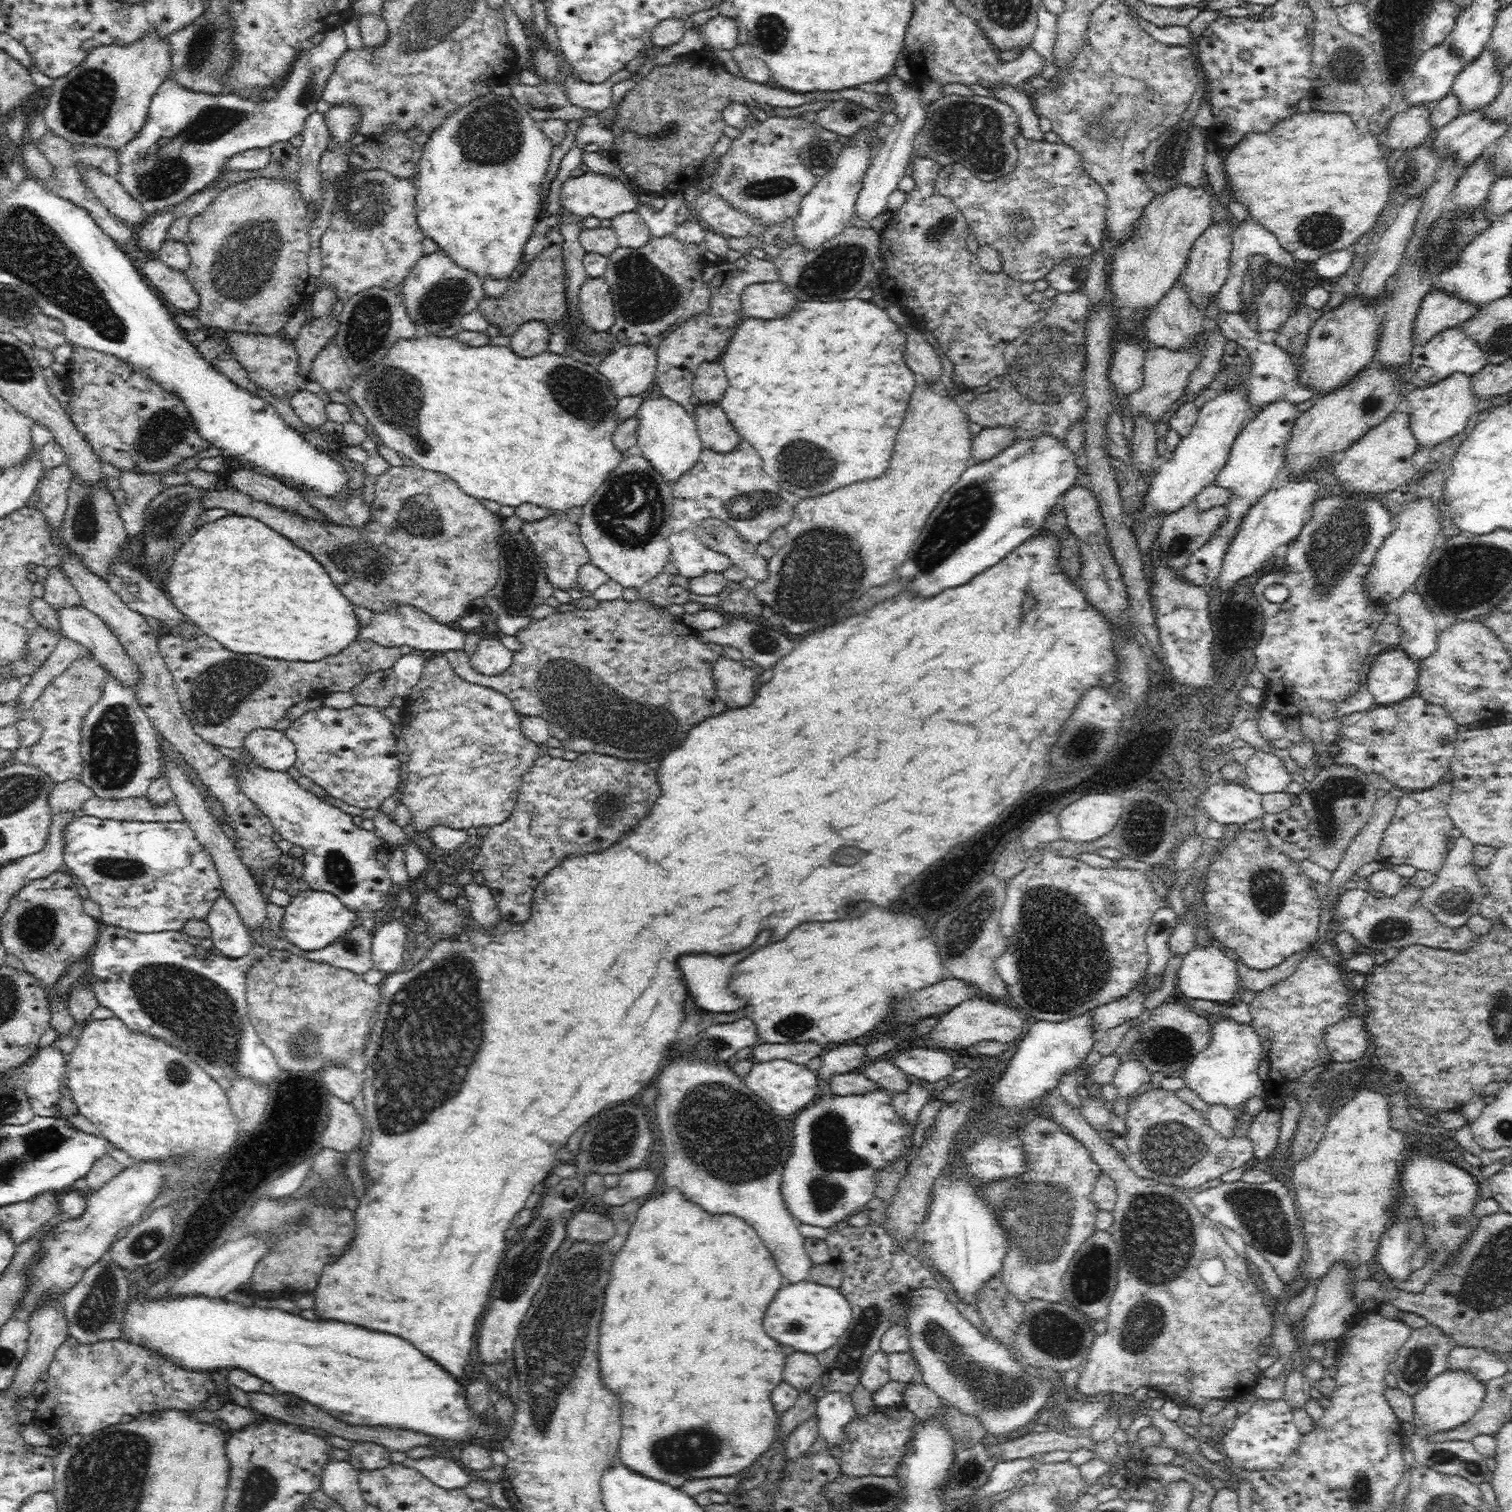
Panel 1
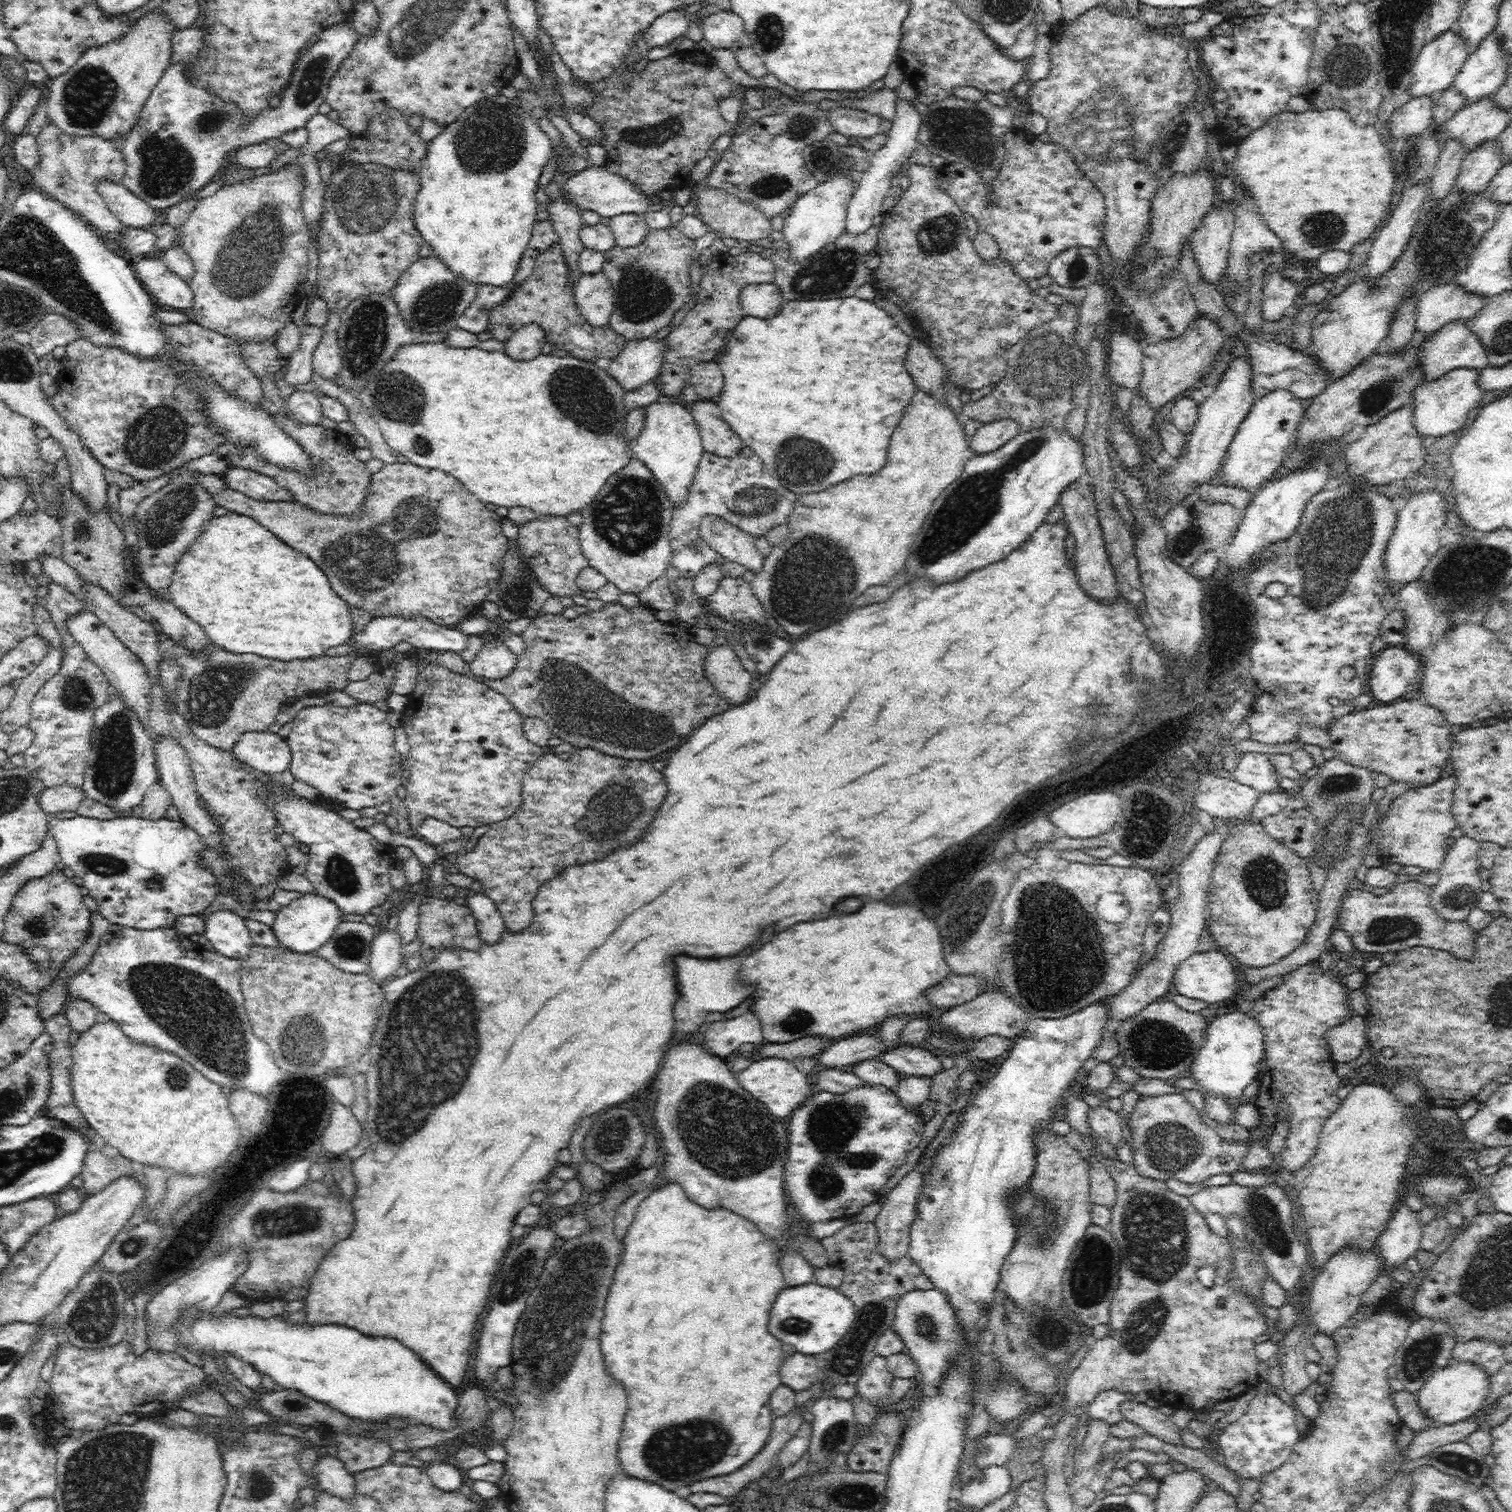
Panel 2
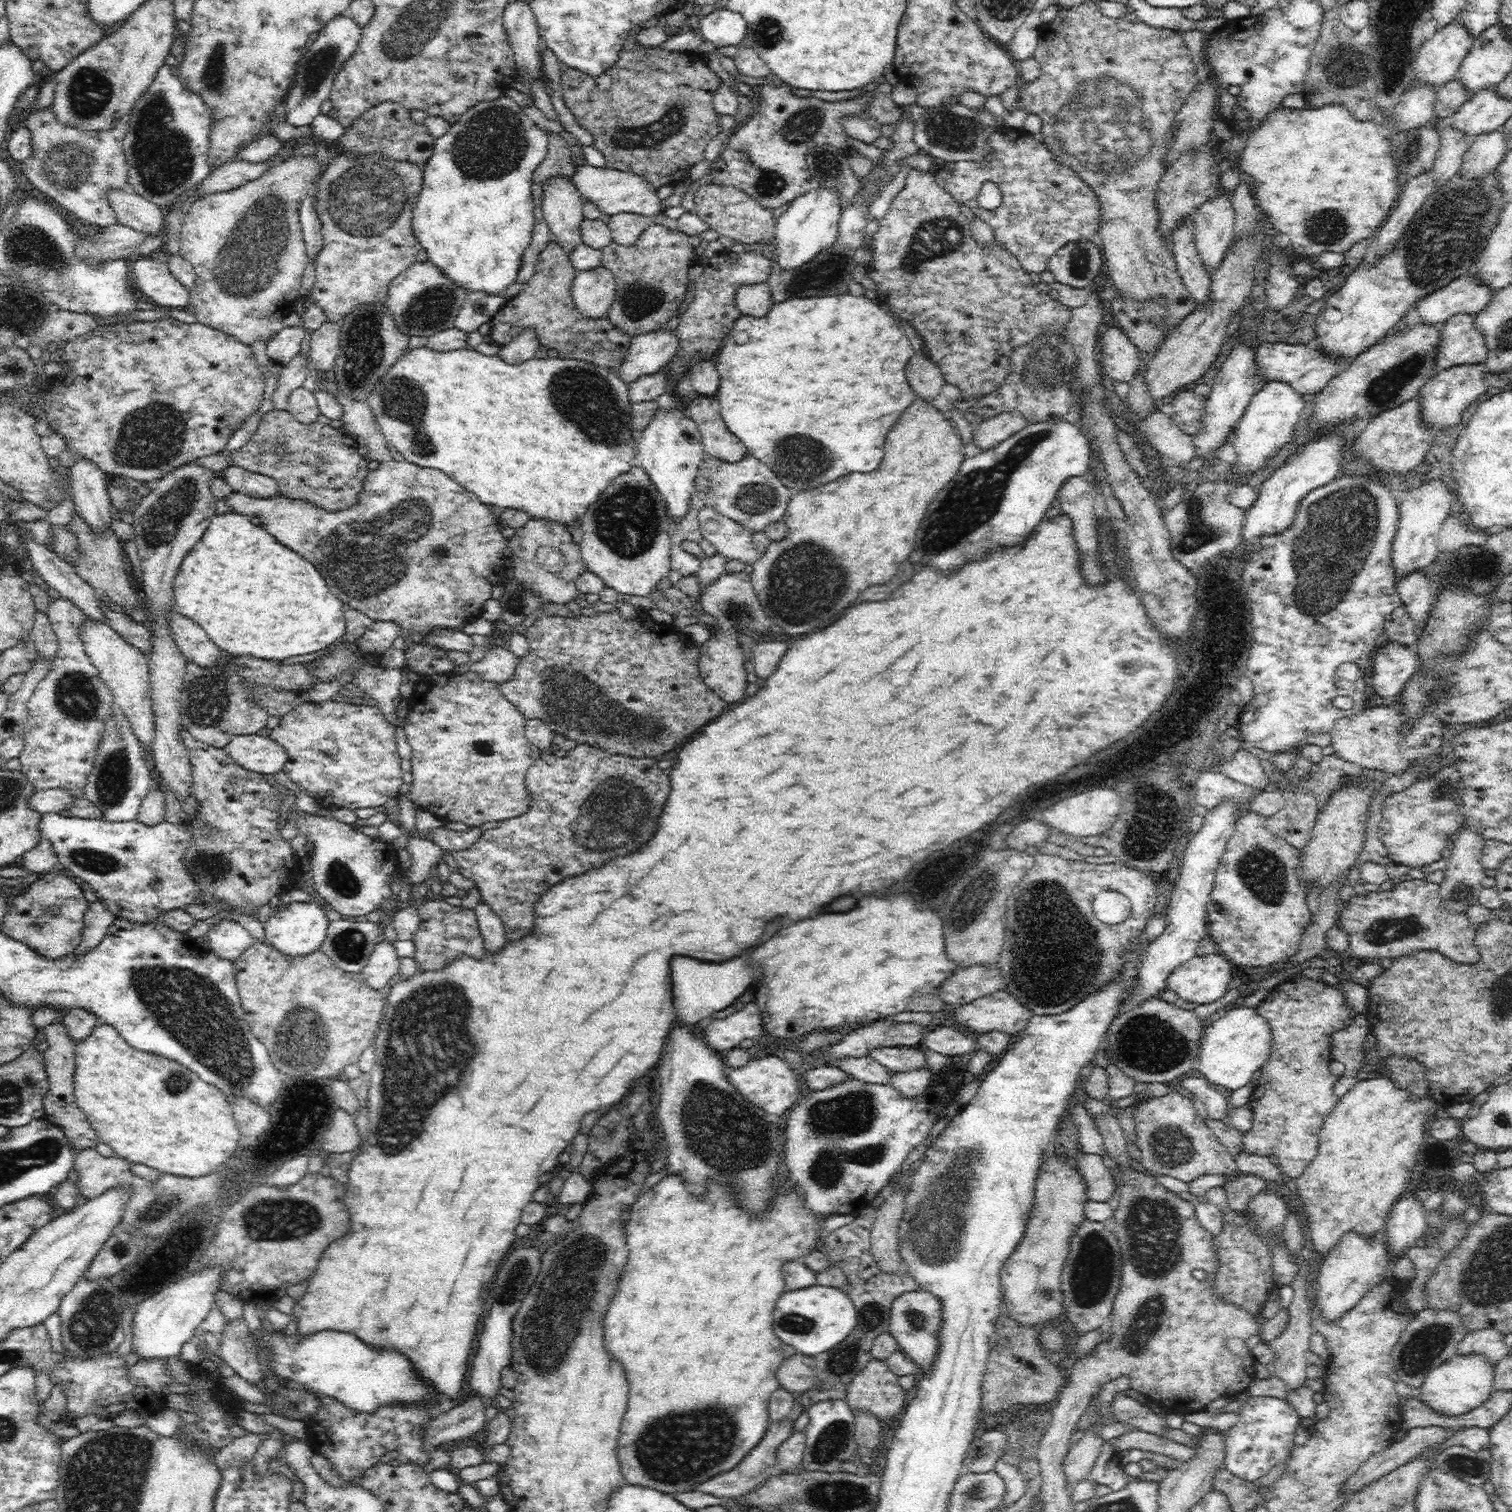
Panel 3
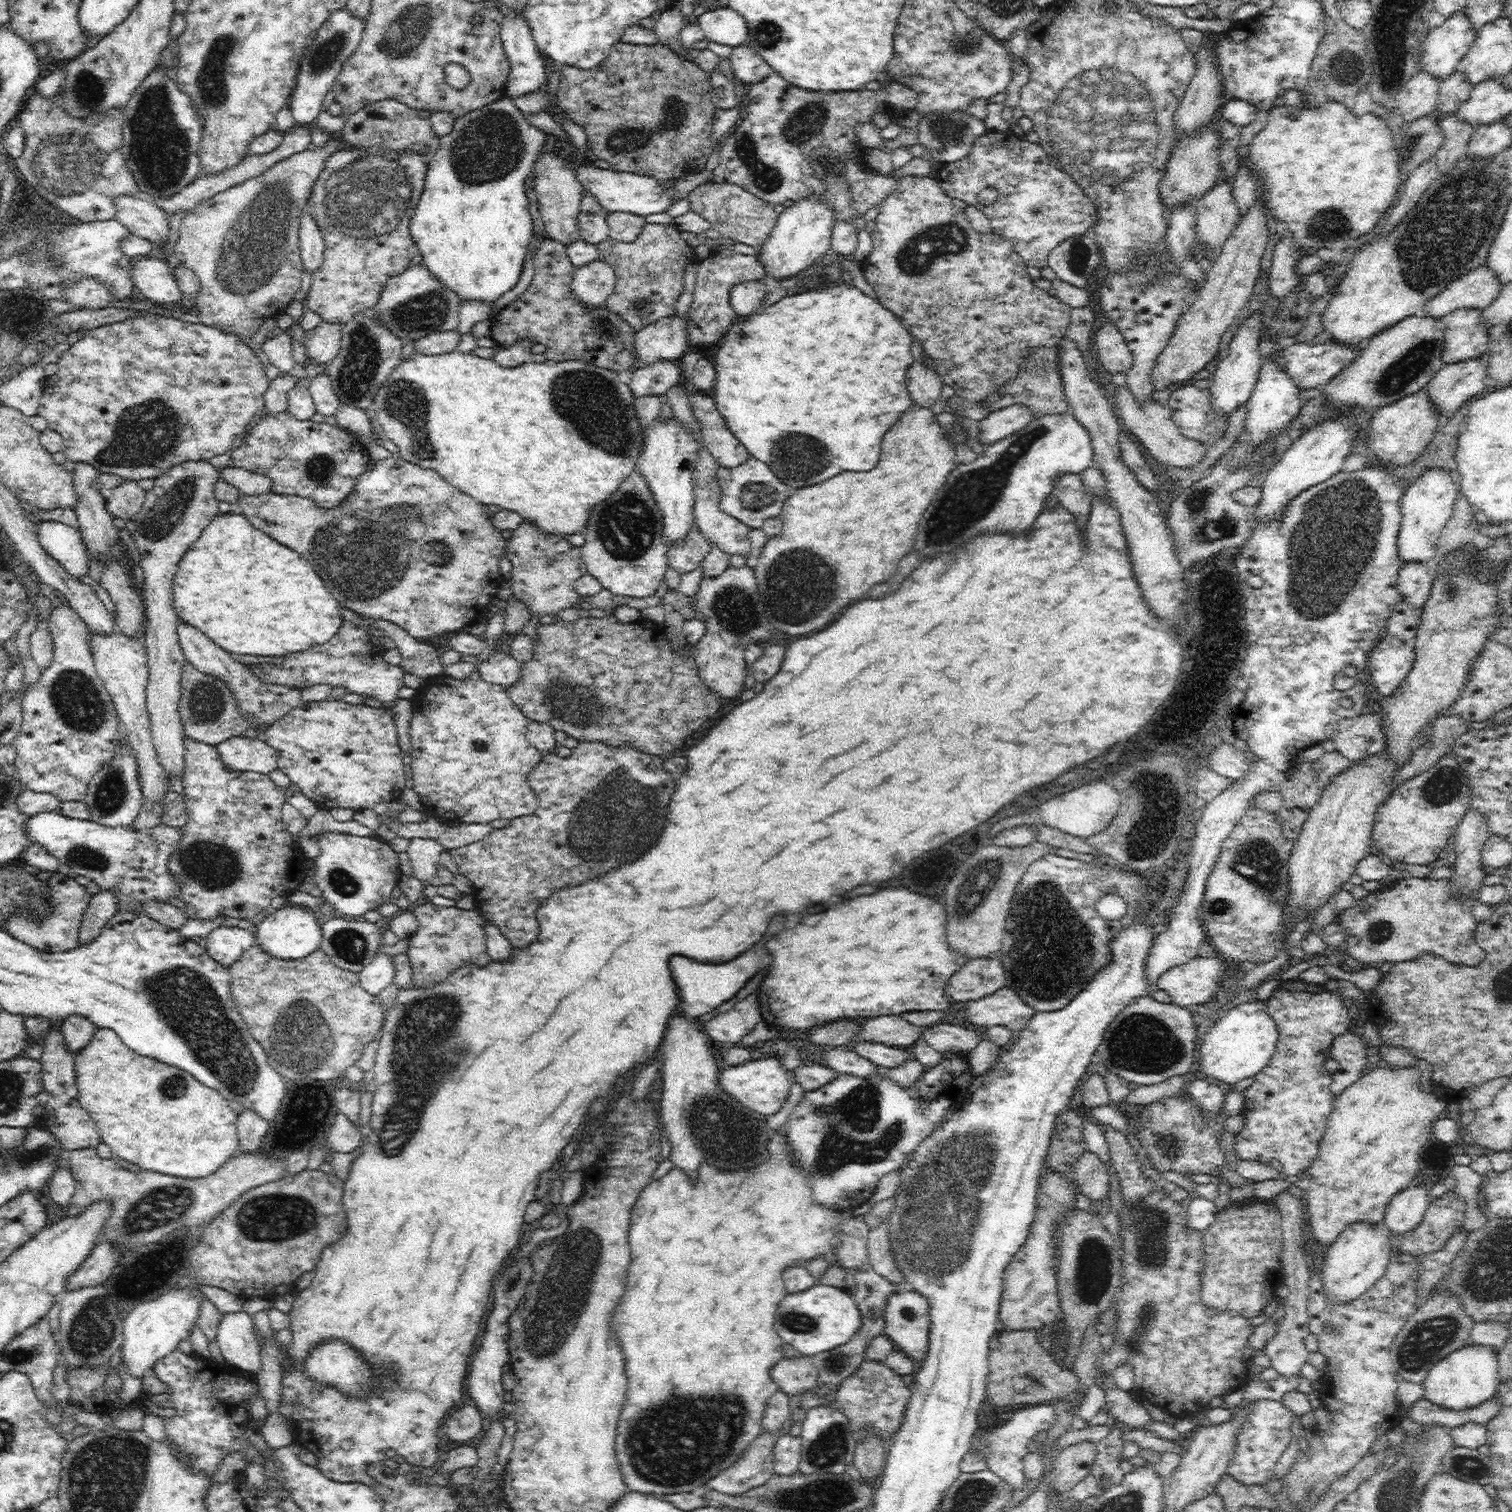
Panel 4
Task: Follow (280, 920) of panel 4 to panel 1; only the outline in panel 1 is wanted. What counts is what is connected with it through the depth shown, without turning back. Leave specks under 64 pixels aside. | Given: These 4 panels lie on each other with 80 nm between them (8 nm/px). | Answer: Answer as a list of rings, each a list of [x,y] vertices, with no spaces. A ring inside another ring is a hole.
[[[308,889],[304,892],[294,894],[292,902],[284,907],[284,918],[282,918],[282,931],[284,938],[294,943],[294,946],[302,950],[320,950],[328,944],[332,944],[336,938],[352,930],[359,925],[360,919],[356,917],[357,912],[349,910],[337,898],[334,893]]]

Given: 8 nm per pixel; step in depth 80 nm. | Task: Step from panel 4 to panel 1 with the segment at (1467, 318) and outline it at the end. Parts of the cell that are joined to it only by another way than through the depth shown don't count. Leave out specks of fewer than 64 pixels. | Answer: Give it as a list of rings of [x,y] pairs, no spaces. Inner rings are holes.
[[[1454,326],[1454,328],[1442,330],[1441,333],[1430,338],[1428,342],[1414,345],[1411,354],[1411,367],[1407,370],[1408,381],[1422,387],[1430,386],[1450,377],[1450,374],[1462,373],[1473,376],[1473,374],[1480,372],[1486,366],[1486,363],[1488,363],[1486,355],[1474,338],[1470,338],[1460,326]],[[1424,366],[1432,370],[1432,376],[1429,380],[1415,376],[1416,372]]]

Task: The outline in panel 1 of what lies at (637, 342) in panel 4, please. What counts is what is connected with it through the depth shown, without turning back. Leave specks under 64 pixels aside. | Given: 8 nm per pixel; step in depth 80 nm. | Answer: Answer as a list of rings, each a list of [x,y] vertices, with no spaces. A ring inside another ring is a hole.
[[[646,343],[618,345],[597,366],[616,398],[651,390],[655,380],[657,350]]]

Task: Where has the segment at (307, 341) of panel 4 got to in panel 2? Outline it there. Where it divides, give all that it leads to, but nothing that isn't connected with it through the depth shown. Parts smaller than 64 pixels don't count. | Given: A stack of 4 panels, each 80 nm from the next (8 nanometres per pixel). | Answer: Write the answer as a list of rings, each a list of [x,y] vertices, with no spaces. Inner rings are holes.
[[[329,313],[326,324],[322,326],[322,338],[312,354],[313,372],[332,381],[342,370],[342,355],[340,355],[339,342],[337,341],[340,325],[341,314]]]

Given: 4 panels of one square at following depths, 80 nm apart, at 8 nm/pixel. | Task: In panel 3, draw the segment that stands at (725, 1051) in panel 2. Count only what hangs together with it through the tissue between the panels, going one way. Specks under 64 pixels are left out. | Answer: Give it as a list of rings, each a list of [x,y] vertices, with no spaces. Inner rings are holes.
[[[750,1002],[742,1010],[732,1013],[726,1018],[708,1022],[705,1042],[714,1051],[721,1054],[738,1047],[744,1038],[761,1041],[764,1039],[764,1032],[761,1012],[754,1002]]]

